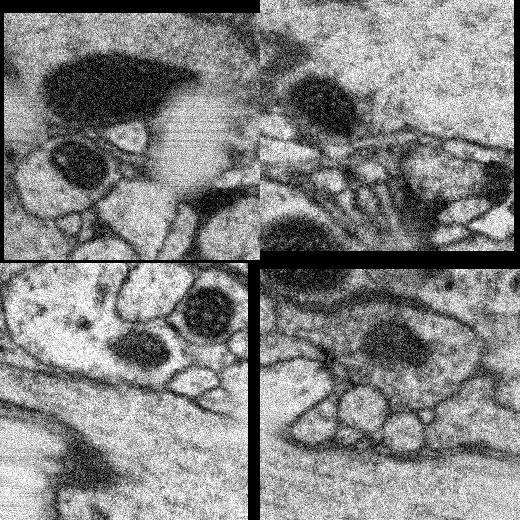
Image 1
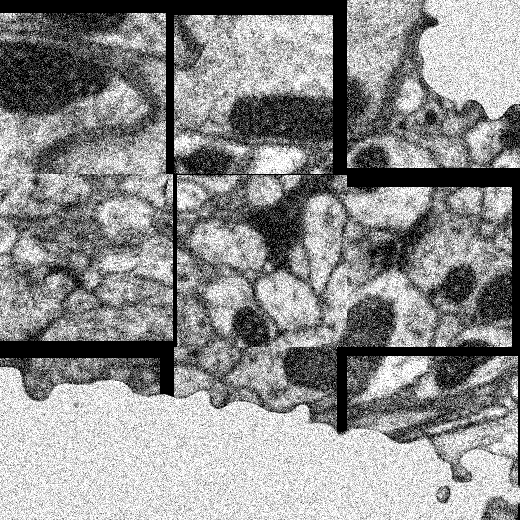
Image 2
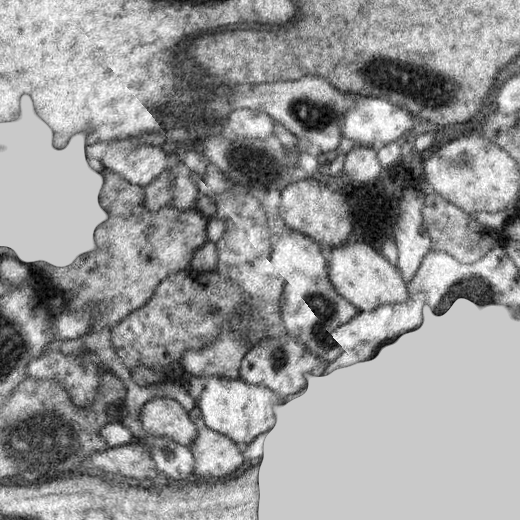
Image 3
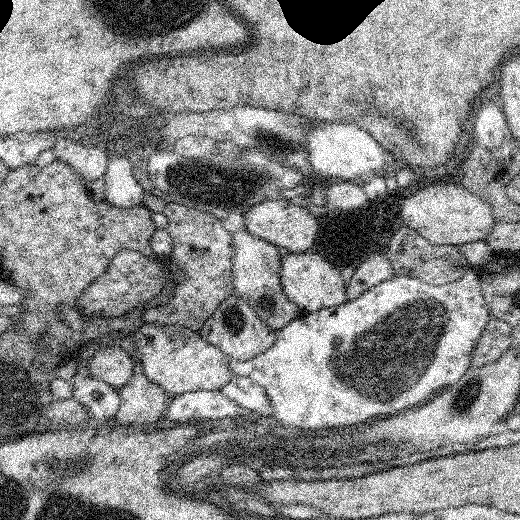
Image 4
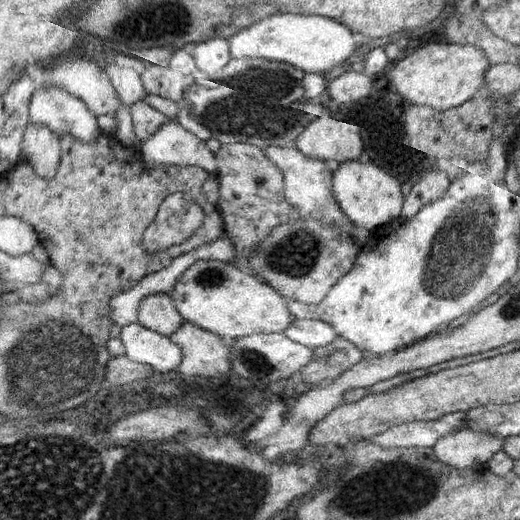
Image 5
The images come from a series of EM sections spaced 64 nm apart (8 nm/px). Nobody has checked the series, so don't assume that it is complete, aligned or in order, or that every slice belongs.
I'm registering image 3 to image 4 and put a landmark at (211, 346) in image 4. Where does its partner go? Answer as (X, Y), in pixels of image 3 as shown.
(254, 385)

